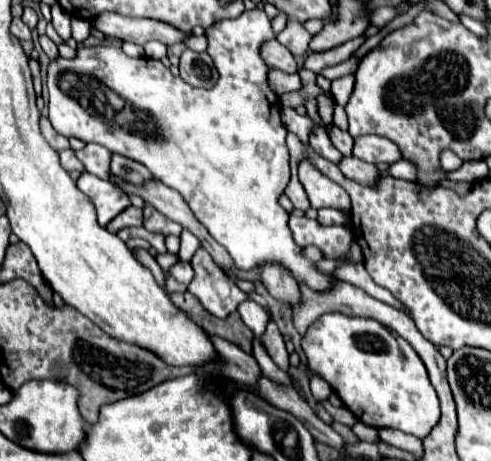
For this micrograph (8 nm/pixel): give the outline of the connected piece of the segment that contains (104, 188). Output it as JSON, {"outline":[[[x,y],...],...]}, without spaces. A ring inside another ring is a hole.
{"outline":[[[84,172],[76,184],[94,202],[100,226],[106,226],[110,220],[114,220],[122,210],[130,206],[128,194],[110,180],[102,180],[90,172]]]}

